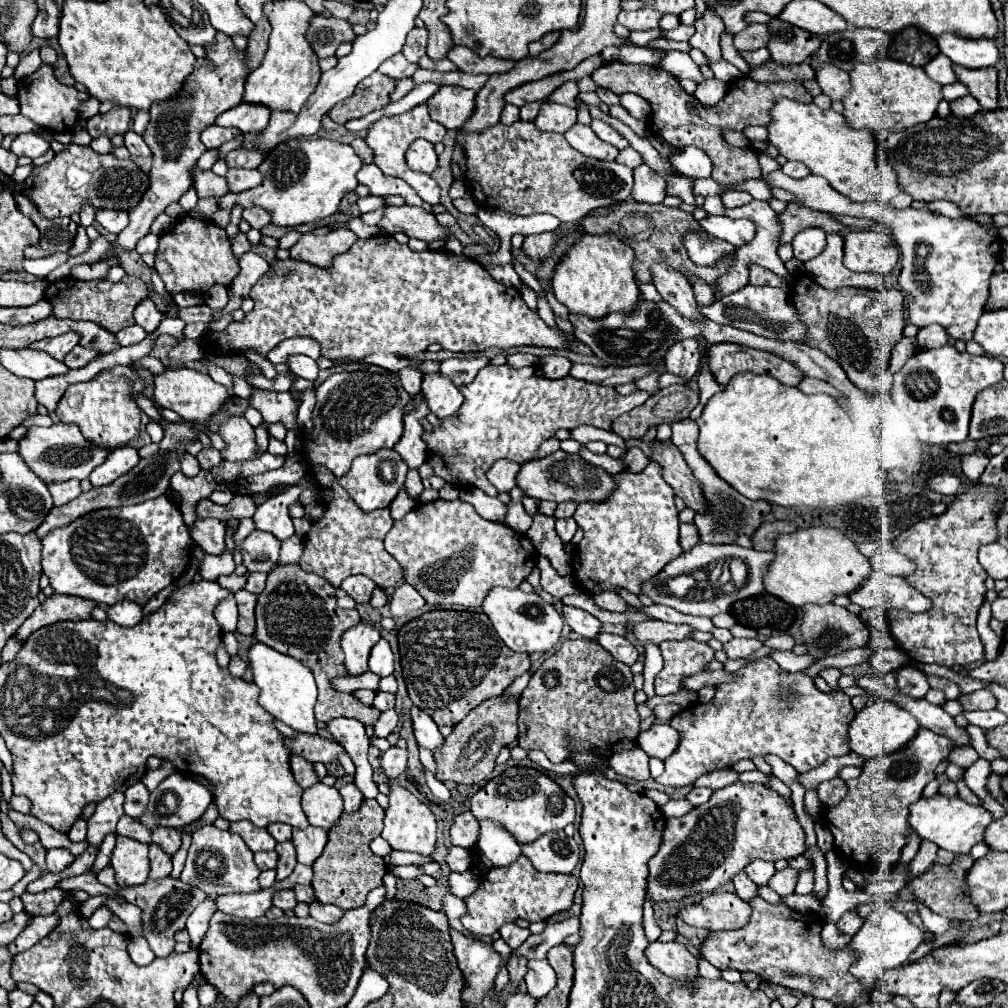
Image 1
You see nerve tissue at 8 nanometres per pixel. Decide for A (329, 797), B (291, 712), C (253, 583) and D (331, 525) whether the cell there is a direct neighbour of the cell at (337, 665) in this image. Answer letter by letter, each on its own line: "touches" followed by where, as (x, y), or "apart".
A: apart
B: touches (304, 665)
C: touches (264, 586)
D: touches (317, 575)

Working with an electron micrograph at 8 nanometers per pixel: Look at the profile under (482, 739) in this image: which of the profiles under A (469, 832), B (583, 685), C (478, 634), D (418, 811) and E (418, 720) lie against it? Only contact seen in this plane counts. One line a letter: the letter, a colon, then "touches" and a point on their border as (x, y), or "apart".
A: apart
B: touches (516, 720)
C: touches (475, 707)
D: apart
E: touches (440, 746)

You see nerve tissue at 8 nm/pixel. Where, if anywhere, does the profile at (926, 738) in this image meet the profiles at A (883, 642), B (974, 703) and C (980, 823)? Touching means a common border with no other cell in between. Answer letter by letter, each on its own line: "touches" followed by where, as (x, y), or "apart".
A: apart
B: apart
C: touches (908, 812)

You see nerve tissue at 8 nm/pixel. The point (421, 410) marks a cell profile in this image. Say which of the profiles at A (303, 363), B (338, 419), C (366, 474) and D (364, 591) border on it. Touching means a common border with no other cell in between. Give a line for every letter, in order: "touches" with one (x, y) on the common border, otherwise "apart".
A: apart
B: touches (401, 433)
C: touches (400, 458)
D: apart

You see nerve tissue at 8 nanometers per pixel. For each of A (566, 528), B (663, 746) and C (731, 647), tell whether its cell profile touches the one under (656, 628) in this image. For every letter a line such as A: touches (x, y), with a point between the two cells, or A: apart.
A: apart
B: apart
C: apart

